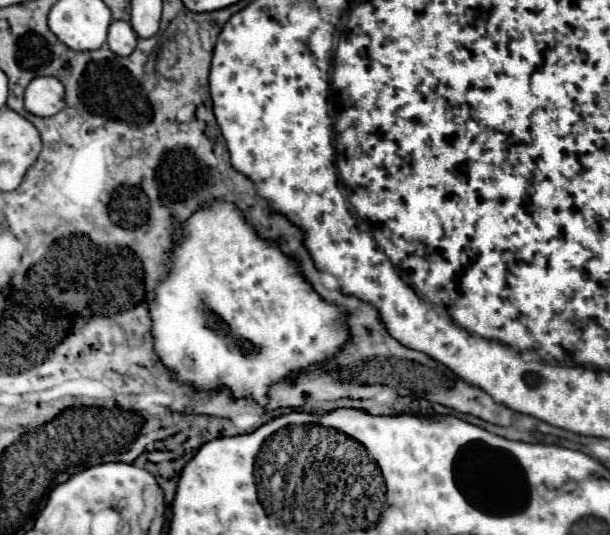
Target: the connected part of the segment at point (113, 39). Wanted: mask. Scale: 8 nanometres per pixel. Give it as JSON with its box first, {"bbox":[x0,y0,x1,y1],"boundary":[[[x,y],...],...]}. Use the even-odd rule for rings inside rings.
{"bbox":[107,21,137,57],"boundary":[[[113,21],[109,25],[107,45],[119,57],[131,55],[135,45],[137,45],[137,33],[133,31],[133,27],[127,21]]]}

